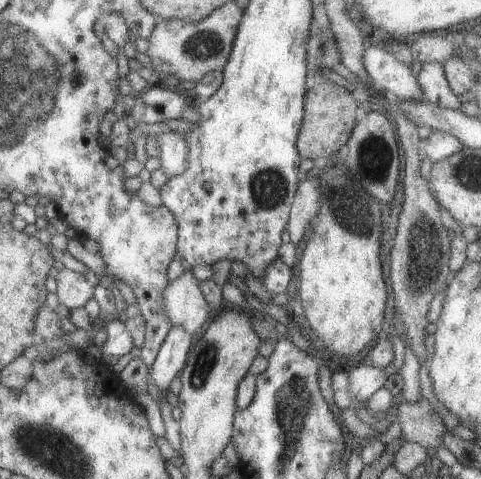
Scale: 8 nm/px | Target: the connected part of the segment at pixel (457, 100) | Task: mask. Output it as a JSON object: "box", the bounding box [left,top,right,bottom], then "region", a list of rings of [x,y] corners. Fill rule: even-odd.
{"box":[417,61,463,110],"region":[[[437,61],[422,63],[417,78],[424,90],[425,100],[444,109],[460,110],[463,99],[451,90],[442,63]]]}

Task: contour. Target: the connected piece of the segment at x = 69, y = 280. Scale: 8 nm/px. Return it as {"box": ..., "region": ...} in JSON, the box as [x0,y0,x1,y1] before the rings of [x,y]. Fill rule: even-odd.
{"box":[57,267,94,311],"region":[[[65,267],[60,270],[57,280],[59,302],[64,304],[69,311],[84,307],[94,297],[94,286],[86,280],[85,276]]]}

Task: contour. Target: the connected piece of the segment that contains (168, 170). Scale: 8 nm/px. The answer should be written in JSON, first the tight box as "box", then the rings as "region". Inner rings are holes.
{"box":[155,130,187,179],"region":[[[168,130],[155,136],[160,144],[160,168],[169,177],[174,179],[187,168],[187,143],[183,134]]]}

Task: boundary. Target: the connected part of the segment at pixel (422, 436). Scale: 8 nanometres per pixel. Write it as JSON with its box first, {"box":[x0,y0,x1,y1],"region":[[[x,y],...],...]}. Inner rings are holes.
{"box":[398,401,448,450],"region":[[[402,401],[398,411],[404,441],[420,444],[427,450],[437,450],[442,445],[441,438],[448,431],[430,402]]]}

